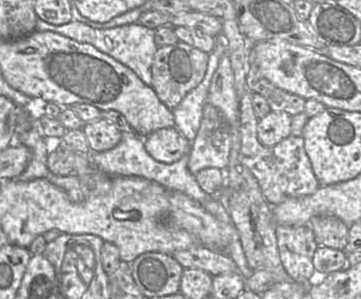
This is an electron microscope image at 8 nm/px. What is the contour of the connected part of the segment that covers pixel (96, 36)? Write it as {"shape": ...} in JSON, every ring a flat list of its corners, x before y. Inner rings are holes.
{"shape":[[37,16,36,31,52,31,80,43,93,45,99,51,111,56,131,69,146,85,152,86,151,65,158,46,155,43,155,30,139,23,117,26,109,29,94,29,82,22,71,20,63,25,53,25]]}

